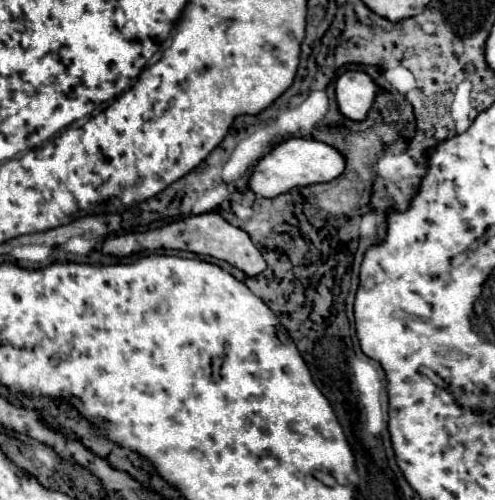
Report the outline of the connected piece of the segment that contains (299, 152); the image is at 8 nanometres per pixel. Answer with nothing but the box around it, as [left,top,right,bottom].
[250,137,344,197]

